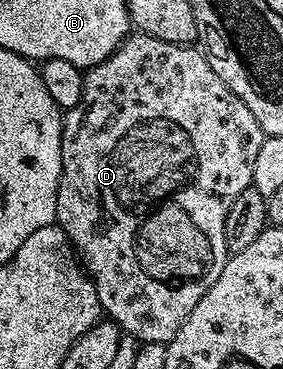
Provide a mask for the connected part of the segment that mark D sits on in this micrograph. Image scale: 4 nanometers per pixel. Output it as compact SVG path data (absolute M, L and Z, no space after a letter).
M133 32L125 37L123 43L93 69L84 73L82 99L78 99L78 107L67 110L63 114L62 127L62 171L60 172L60 186L58 187L58 203L56 204L55 224L63 229L72 248L76 250L87 274L91 277L94 287L98 291L101 310L127 336L136 338L137 342L149 345L164 345L172 341L174 335L186 323L190 311L198 307L198 299L218 283L218 275L222 275L222 267L229 259L226 247L226 215L230 211L234 199L242 195L252 184L254 163L258 150L264 142L264 132L250 112L250 107L210 67L207 56L195 44L179 45L166 43L166 39L152 37L148 33Z

